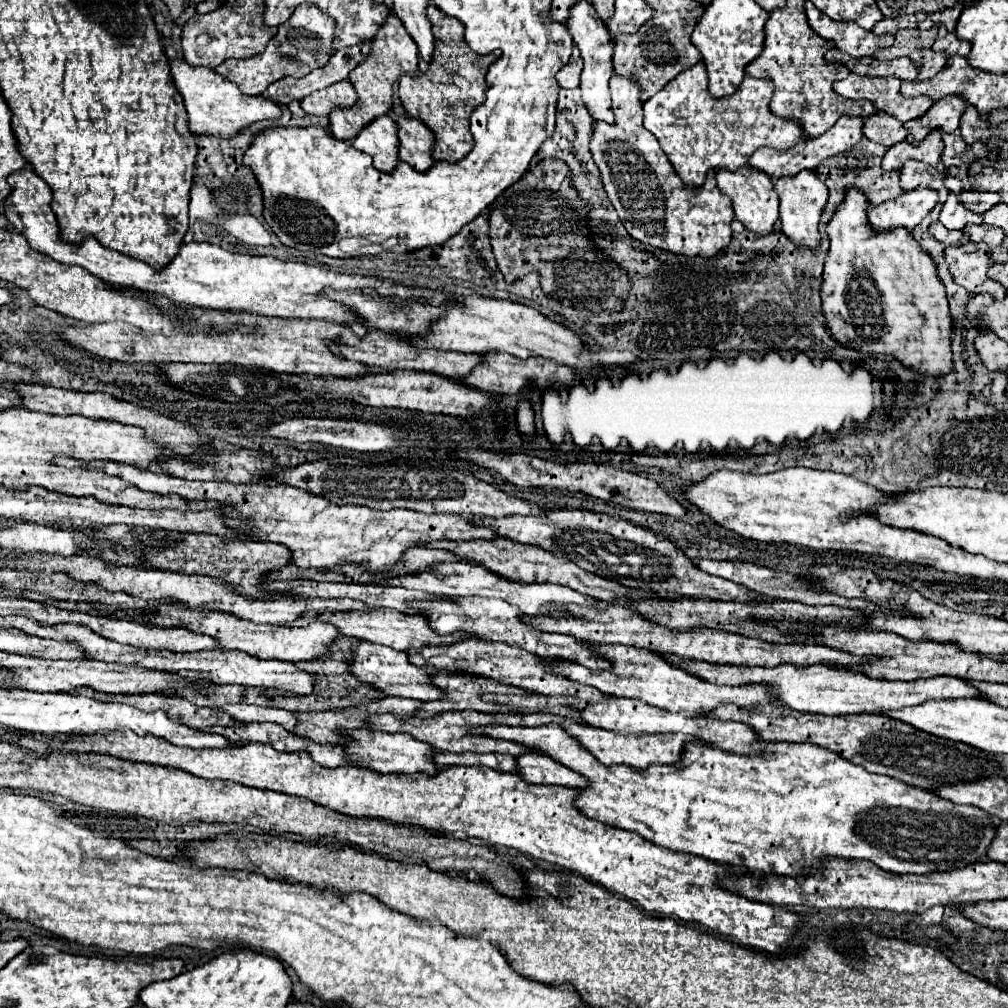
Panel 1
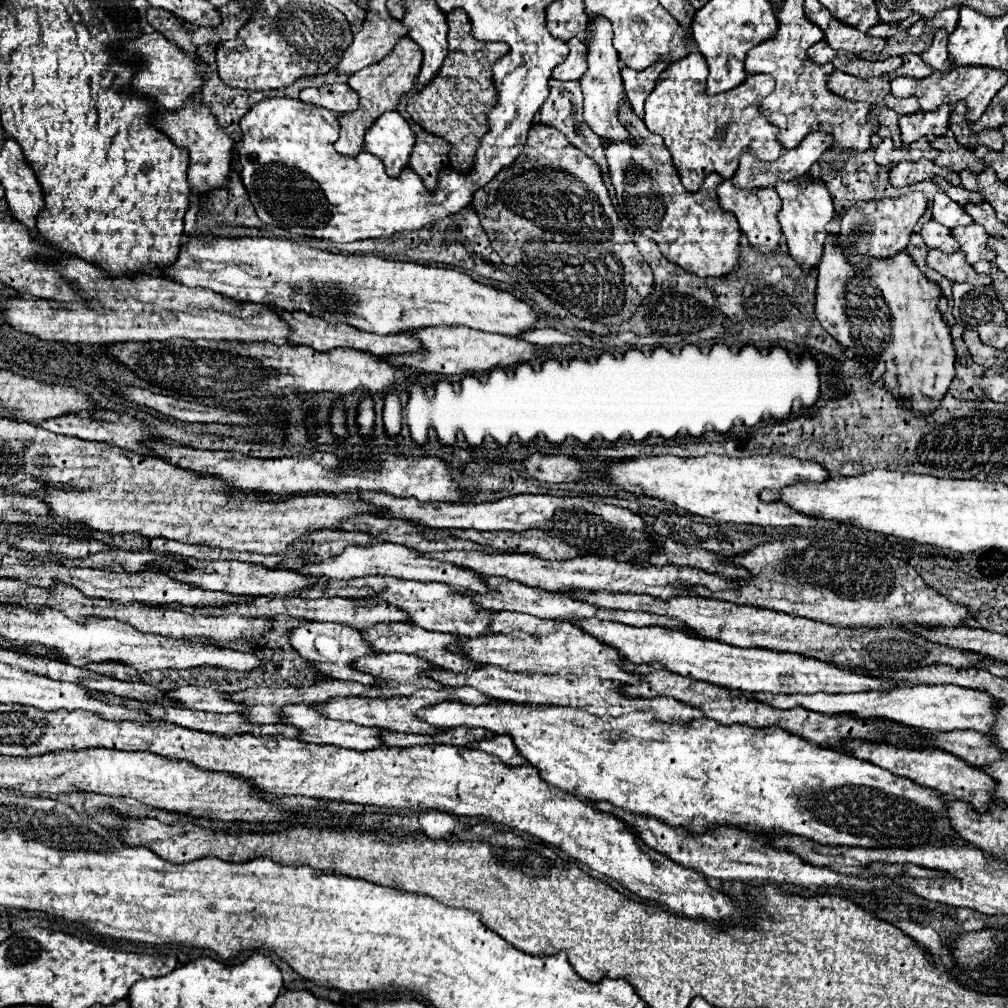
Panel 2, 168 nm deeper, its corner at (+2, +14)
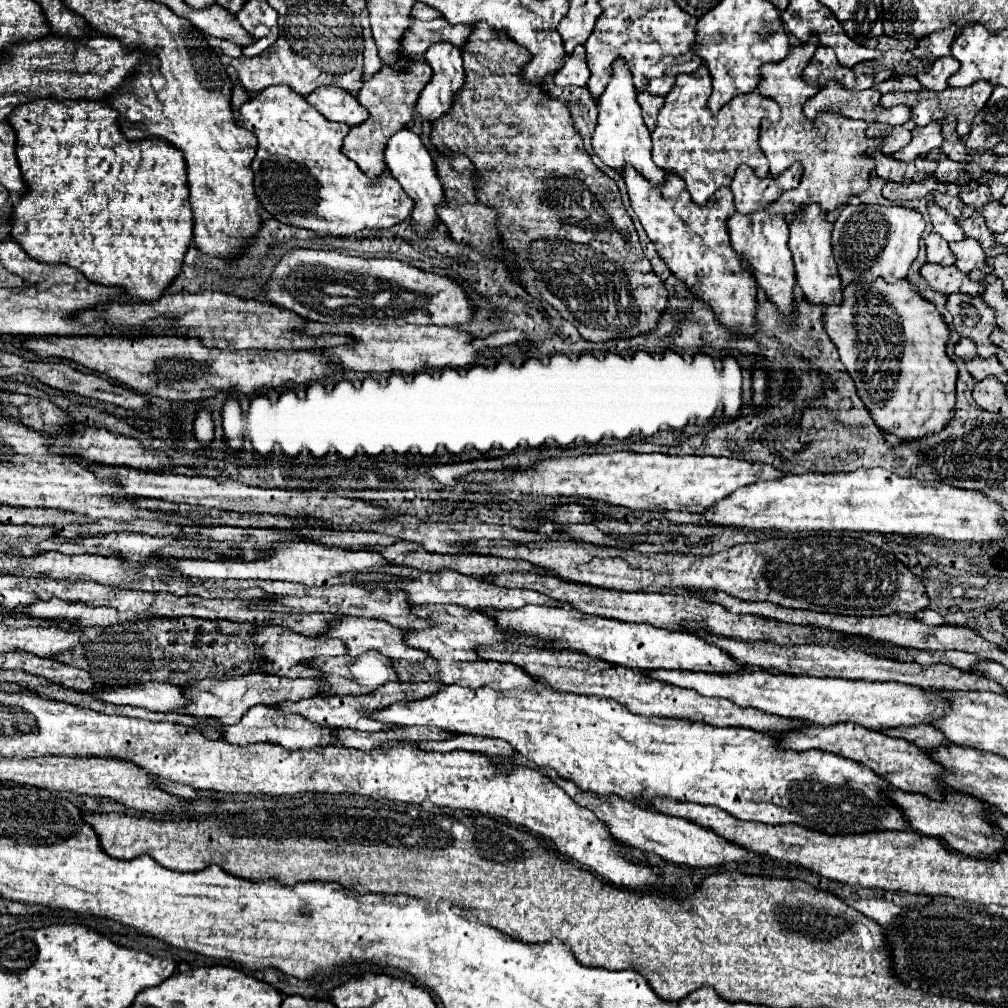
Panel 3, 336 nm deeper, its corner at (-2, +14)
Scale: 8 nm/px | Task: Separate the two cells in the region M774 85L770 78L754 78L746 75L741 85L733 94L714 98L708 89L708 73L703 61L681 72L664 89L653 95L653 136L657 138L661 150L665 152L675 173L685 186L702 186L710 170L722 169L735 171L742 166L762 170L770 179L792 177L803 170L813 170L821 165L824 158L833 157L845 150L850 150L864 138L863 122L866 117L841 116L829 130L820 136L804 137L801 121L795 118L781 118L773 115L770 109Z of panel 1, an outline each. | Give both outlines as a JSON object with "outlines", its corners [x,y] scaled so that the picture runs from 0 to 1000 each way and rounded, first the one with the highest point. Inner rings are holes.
{"outlines":[[[[697,61],[676,71],[659,88],[648,94],[648,135],[652,137],[656,149],[660,151],[670,172],[680,185],[696,185],[704,169],[716,168],[729,170],[742,164],[743,157],[756,145],[782,149],[797,139],[795,120],[789,117],[775,117],[767,114],[764,108],[768,84],[764,77],[748,77],[740,74],[727,93],[708,97],[702,88],[702,72]]],[[[834,115],[827,125],[824,125],[822,129],[813,133],[813,135],[808,137],[797,136],[797,139],[791,141],[790,145],[786,145],[782,149],[772,149],[764,145],[756,145],[755,148],[747,151],[743,157],[742,165],[746,165],[746,168],[756,169],[766,179],[774,176],[786,176],[797,169],[809,170],[814,164],[814,160],[817,160],[817,157],[826,156],[827,153],[843,149],[850,144],[850,141],[857,137],[855,128],[858,118],[859,116],[853,115]]]]}

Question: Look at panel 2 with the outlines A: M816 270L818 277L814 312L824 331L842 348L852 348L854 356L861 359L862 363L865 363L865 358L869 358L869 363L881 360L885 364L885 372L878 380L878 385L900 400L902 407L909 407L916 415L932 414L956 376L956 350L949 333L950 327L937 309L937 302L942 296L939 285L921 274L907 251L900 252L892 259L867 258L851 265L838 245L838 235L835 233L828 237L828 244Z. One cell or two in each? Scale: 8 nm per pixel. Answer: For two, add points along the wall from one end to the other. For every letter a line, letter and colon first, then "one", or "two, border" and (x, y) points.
A: one

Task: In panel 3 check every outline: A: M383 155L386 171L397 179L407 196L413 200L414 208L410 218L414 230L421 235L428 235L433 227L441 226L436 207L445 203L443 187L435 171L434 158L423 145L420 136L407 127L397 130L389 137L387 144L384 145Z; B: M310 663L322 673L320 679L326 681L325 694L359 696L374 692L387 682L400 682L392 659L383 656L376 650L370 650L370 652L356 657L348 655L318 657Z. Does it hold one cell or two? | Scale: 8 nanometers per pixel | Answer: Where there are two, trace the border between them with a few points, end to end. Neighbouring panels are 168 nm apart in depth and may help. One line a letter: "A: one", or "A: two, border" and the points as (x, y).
A: one
B: one

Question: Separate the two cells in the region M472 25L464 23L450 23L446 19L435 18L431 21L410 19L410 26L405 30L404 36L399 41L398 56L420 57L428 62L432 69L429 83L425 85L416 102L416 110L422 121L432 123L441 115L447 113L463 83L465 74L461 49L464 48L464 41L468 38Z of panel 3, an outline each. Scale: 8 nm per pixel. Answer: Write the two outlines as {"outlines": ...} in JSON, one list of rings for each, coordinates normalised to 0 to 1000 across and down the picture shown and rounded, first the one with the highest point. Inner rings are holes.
{"outlines":[[[[438,17],[428,21],[409,18],[407,26],[396,41],[395,56],[421,59],[422,51],[433,41],[443,41],[458,49],[467,29],[468,25],[446,23]]],[[[443,41],[427,44],[421,60],[428,65],[429,74],[414,98],[413,109],[419,120],[429,122],[445,110],[451,92],[461,82],[461,73],[457,49]]]]}

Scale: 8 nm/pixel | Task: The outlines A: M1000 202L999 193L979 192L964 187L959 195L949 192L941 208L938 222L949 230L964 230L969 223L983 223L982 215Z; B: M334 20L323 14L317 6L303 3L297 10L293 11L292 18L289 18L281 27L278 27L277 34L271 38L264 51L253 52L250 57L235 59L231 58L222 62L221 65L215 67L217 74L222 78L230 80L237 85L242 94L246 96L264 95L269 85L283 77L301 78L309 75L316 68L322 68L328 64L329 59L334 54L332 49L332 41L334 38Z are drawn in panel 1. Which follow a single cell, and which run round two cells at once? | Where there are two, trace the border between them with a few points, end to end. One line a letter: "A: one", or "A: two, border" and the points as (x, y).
A: two, border (958, 195), (957, 197), (967, 207), (974, 212), (982, 214)
B: one

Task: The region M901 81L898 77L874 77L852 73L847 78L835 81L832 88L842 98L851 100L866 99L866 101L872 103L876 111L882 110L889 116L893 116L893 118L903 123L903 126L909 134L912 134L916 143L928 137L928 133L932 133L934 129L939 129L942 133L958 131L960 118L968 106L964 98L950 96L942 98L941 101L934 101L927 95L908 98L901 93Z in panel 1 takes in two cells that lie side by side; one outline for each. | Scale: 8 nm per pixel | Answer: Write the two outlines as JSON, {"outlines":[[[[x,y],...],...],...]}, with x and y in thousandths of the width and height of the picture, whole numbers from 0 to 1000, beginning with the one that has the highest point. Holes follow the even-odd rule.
{"outlines":[[[[845,72],[840,77],[828,80],[825,87],[835,97],[859,98],[869,110],[875,109],[897,122],[916,115],[927,103],[927,99],[920,94],[898,96],[894,92],[894,80],[891,76],[867,76]]],[[[937,96],[934,100],[927,100],[916,115],[897,121],[896,125],[905,133],[909,142],[921,136],[921,132],[927,128],[932,128],[935,132],[945,132],[950,130],[952,117],[959,105],[960,102],[954,96]]]]}

